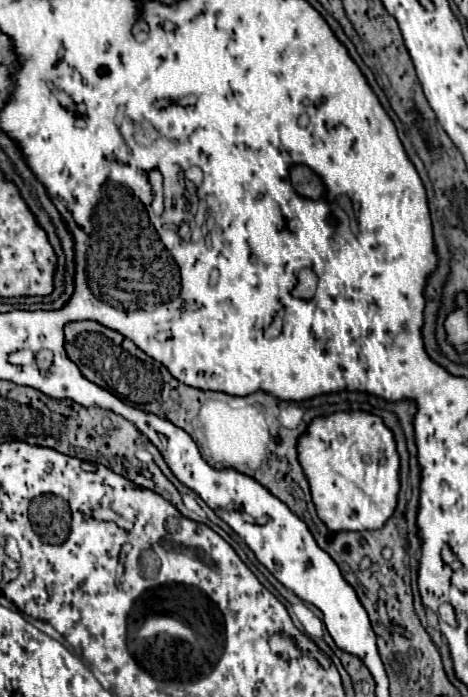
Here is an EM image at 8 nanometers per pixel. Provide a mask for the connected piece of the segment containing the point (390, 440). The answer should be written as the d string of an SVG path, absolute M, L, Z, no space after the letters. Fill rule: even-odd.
M348 409L312 419L306 427L306 433L298 437L298 461L310 483L310 493L318 517L332 533L382 529L382 525L386 525L386 521L392 517L400 491L400 457L396 451L394 433L384 425L378 415L362 409ZM382 453L386 457L384 465L380 465Z

